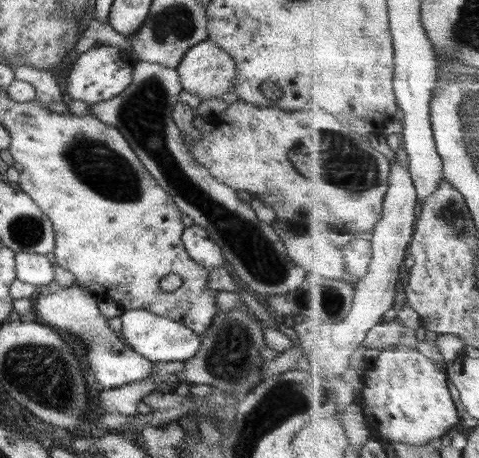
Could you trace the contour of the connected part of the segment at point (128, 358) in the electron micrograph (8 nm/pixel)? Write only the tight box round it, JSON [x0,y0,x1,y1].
[33,285,151,390]

